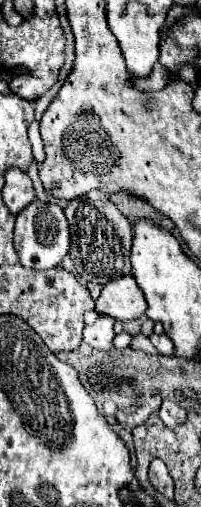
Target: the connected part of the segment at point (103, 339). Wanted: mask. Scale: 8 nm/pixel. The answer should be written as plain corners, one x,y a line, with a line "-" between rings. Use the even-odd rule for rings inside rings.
99,315
93,325
85,325
83,341
95,349
109,351
113,347
113,339
115,339
113,325
115,325
115,319
107,317
107,315

